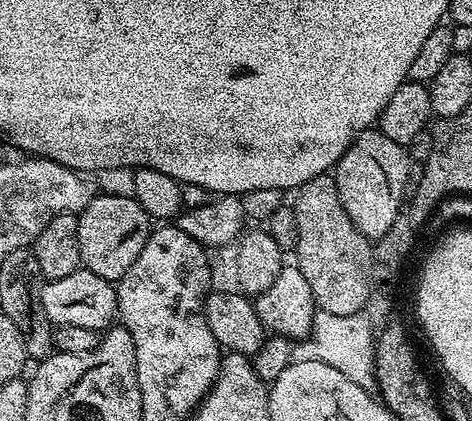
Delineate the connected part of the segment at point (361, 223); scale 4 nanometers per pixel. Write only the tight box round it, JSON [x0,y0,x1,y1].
[332,128,412,240]

